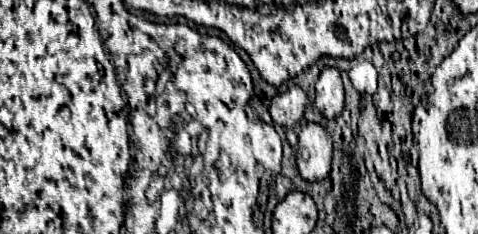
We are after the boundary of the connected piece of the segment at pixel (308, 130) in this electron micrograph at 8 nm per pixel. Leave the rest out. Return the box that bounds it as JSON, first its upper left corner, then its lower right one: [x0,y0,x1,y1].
[297,124,331,180]

